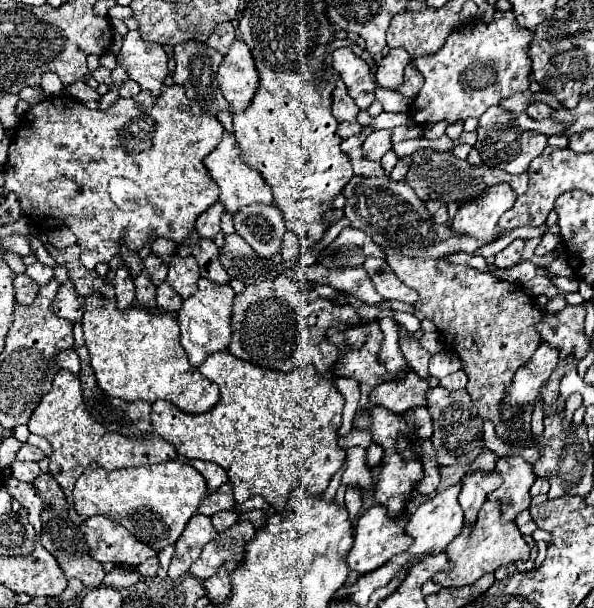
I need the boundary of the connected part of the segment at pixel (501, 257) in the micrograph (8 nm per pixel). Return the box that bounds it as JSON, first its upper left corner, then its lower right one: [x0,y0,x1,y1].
[495,239,529,267]

